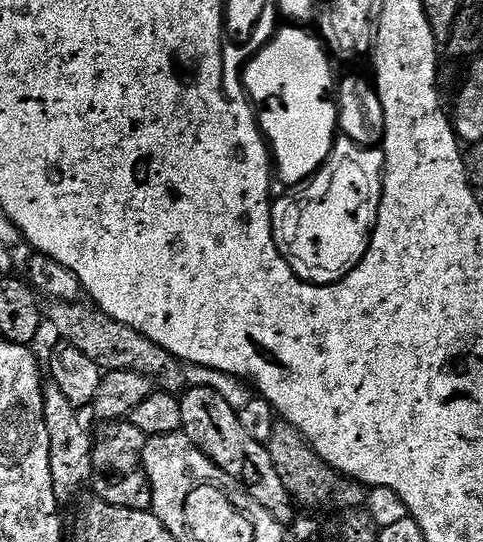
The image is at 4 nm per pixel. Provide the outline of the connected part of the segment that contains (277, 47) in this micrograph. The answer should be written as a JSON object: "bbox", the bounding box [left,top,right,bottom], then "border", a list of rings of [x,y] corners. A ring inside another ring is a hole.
{"bbox":[246,31,365,189],"border":[[[274,31],[267,48],[253,53],[250,66],[246,68],[252,123],[262,125],[262,129],[268,133],[279,166],[280,163],[284,166],[278,171],[278,187],[307,189],[309,185],[314,185],[314,181],[320,177],[320,165],[336,165],[332,157],[340,141],[350,143],[350,131],[344,125],[344,85],[348,77],[342,73],[348,63],[354,65],[354,59],[360,64],[365,62],[363,57],[354,57],[352,53],[326,53],[314,39],[292,31]]]}

